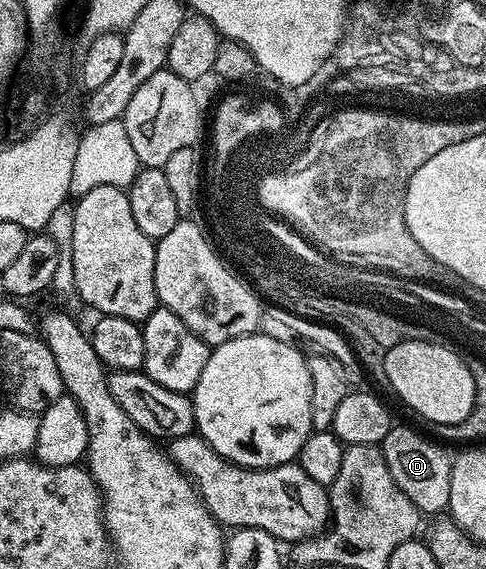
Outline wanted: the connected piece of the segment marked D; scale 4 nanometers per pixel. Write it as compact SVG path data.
M391 425L388 436L380 443L382 455L392 472L392 480L412 500L412 504L423 515L438 514L450 504L450 463L451 455L445 454L434 442L429 442L422 434L417 434L410 426Z

